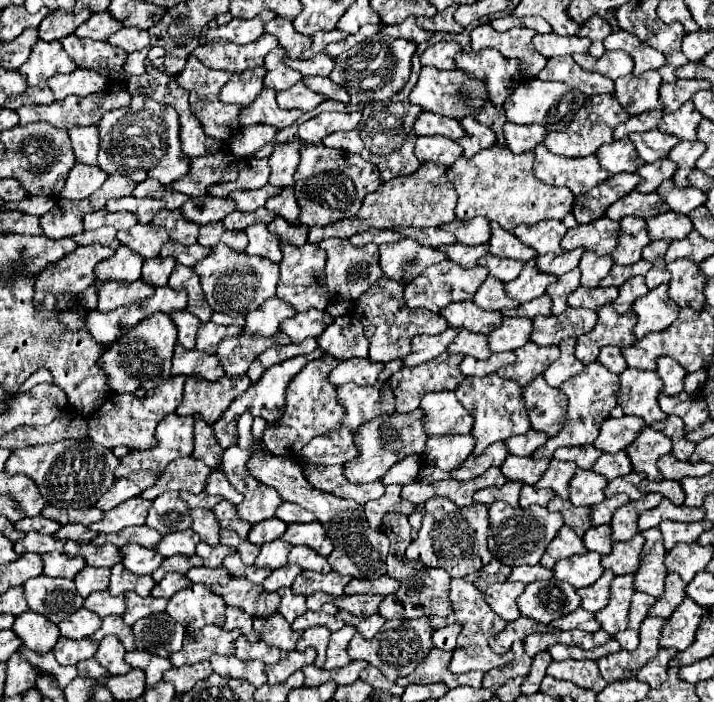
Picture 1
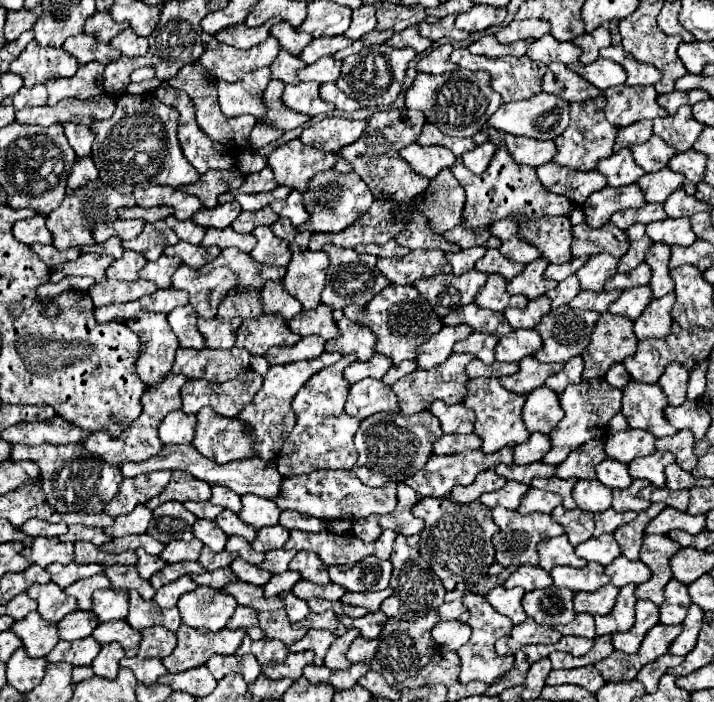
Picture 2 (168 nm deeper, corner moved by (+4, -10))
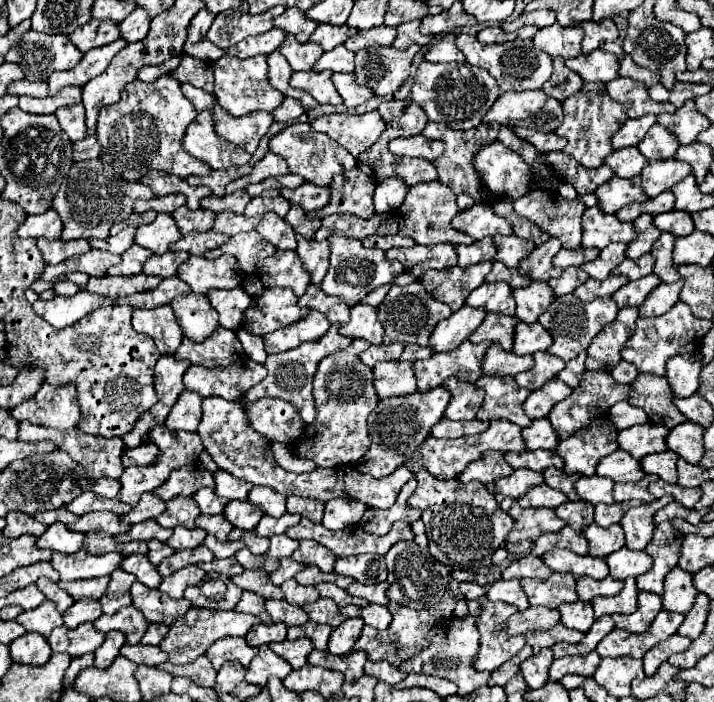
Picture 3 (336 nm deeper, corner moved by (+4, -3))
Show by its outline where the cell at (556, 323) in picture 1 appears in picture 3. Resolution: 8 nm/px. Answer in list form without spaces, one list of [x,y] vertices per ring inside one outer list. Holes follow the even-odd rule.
[[[574,295],[556,297],[552,301],[552,305],[538,317],[538,321],[554,337],[554,343],[550,345],[548,353],[552,353],[564,361],[574,359],[580,351],[584,351],[590,345],[590,341],[602,331],[602,327],[606,327],[608,323],[612,323],[616,319],[616,313],[618,313],[618,307],[612,297],[598,297],[590,303],[584,303]]]

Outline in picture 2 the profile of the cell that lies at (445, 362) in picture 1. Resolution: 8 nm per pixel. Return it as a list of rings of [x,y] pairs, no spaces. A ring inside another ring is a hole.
[[[450,354],[450,358],[437,366],[438,370],[414,370],[408,376],[400,378],[396,384],[392,384],[392,390],[396,392],[398,400],[400,400],[400,408],[402,414],[410,416],[422,410],[430,408],[430,400],[444,400],[446,404],[461,403],[466,395],[466,386],[469,377],[466,375],[466,366],[474,360],[472,354]],[[438,372],[438,373],[437,373]]]

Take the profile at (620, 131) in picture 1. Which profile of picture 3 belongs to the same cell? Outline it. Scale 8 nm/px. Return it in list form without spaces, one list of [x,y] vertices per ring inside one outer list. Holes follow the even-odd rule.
[[[644,115],[640,119],[626,119],[624,125],[612,137],[612,147],[624,149],[624,147],[638,145],[654,123],[656,123],[656,115]]]

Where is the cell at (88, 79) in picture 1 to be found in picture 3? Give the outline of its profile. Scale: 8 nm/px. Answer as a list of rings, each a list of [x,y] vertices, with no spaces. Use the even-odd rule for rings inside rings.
[[[118,39],[110,45],[104,45],[104,47],[96,47],[96,49],[90,49],[82,61],[70,69],[70,71],[56,71],[48,77],[48,85],[50,85],[50,91],[48,95],[56,95],[62,87],[68,87],[68,85],[76,85],[76,87],[82,87],[86,85],[90,79],[94,79],[96,75],[102,75],[108,67],[108,63],[112,61],[112,57],[126,45],[124,39]]]

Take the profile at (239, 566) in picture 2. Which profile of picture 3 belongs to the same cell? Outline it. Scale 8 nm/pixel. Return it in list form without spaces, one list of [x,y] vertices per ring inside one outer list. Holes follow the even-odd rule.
[[[246,547],[236,553],[236,559],[244,569],[264,569],[266,573],[272,573],[278,565],[276,559],[268,559],[264,555],[252,555]]]

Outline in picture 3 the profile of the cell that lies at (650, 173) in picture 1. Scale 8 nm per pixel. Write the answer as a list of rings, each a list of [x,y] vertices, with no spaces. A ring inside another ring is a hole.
[[[656,159],[648,161],[648,165],[642,169],[642,189],[648,197],[656,197],[662,191],[672,189],[672,185],[680,183],[686,175],[690,175],[692,169],[688,163],[682,163],[678,159]]]

